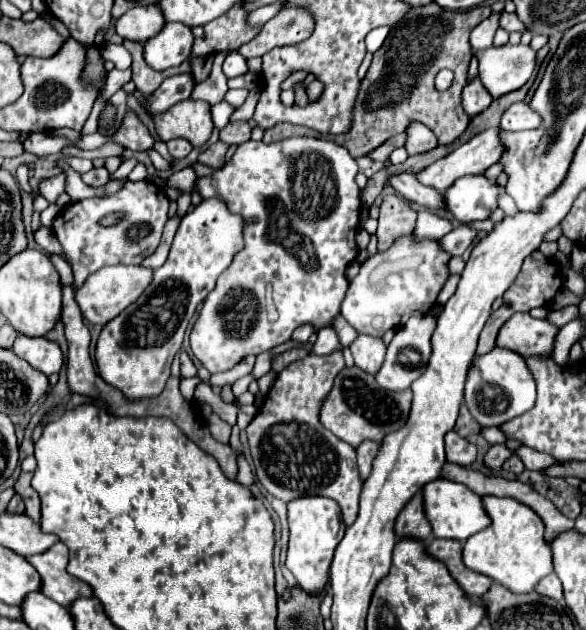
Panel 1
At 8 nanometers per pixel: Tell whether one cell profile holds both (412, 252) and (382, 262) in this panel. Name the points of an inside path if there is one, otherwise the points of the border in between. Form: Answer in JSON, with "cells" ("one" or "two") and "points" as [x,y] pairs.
{"cells":"one","points":[[397,255]]}

